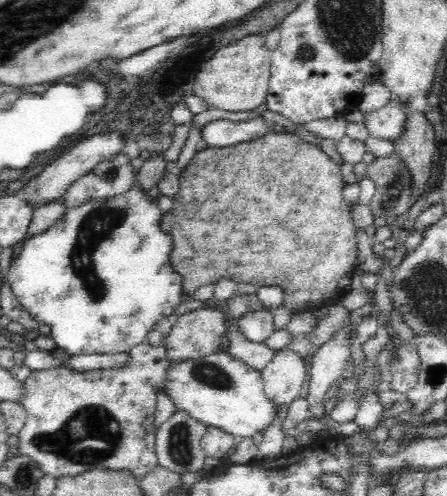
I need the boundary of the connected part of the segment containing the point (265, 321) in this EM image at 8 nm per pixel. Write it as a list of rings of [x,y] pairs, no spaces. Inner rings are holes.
[[[248,310],[235,320],[237,332],[252,343],[264,343],[274,332],[270,311]]]

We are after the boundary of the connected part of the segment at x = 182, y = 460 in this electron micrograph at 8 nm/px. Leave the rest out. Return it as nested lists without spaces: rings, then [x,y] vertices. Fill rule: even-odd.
[[[176,411],[158,426],[155,436],[158,464],[180,475],[204,469],[207,456],[200,448],[200,438],[207,428],[186,413]]]

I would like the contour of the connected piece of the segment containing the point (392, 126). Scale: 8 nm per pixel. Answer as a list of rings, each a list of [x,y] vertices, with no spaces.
[[[388,103],[374,110],[364,110],[364,124],[374,138],[393,140],[402,132],[404,111],[401,107]]]

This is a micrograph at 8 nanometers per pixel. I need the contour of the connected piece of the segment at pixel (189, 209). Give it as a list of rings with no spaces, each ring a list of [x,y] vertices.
[[[288,132],[270,133],[254,142],[248,141],[230,146],[230,148],[216,148],[216,146],[200,147],[178,176],[179,190],[172,197],[171,210],[161,214],[162,229],[170,232],[174,237],[172,253],[172,267],[182,281],[184,295],[192,294],[205,284],[214,284],[218,278],[230,278],[234,282],[248,282],[254,286],[278,286],[282,288],[282,306],[296,306],[295,312],[310,311],[314,308],[331,306],[337,303],[344,294],[341,290],[342,280],[350,277],[357,269],[357,229],[352,222],[352,208],[342,202],[342,194],[347,185],[342,181],[340,165],[336,164],[321,147],[303,140],[300,136],[290,135]]]

